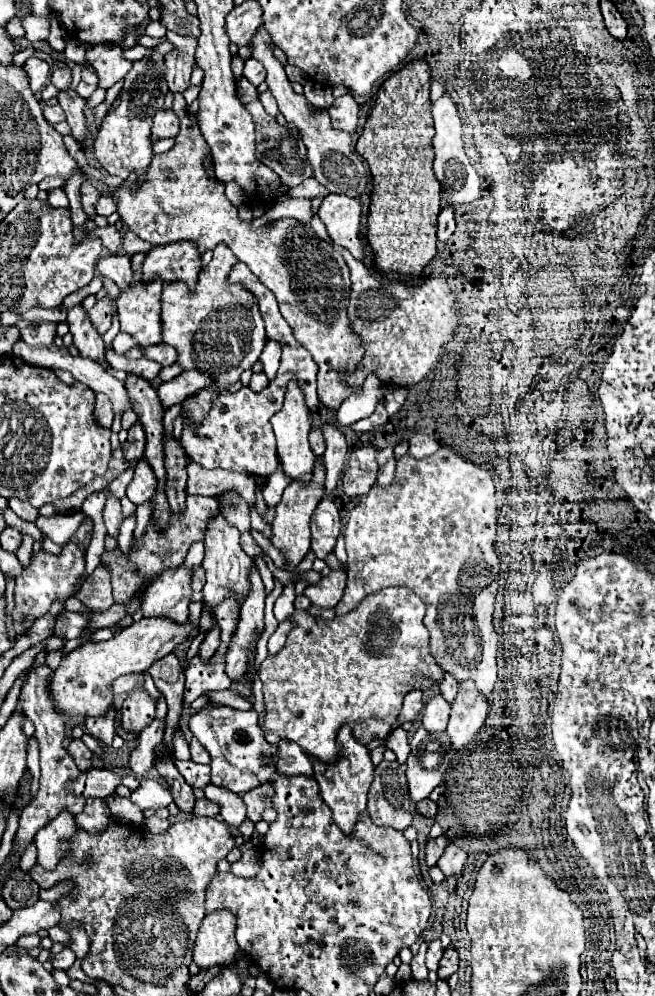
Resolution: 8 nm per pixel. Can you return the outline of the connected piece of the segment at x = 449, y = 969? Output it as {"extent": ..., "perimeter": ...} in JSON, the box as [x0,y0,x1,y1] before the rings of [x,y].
{"extent":[437,945,459,979],"perimeter":[[[449,945],[449,947],[445,949],[445,953],[443,953],[441,963],[439,963],[439,971],[437,971],[439,979],[449,979],[453,973],[457,973],[457,963],[459,963],[457,951]]]}

